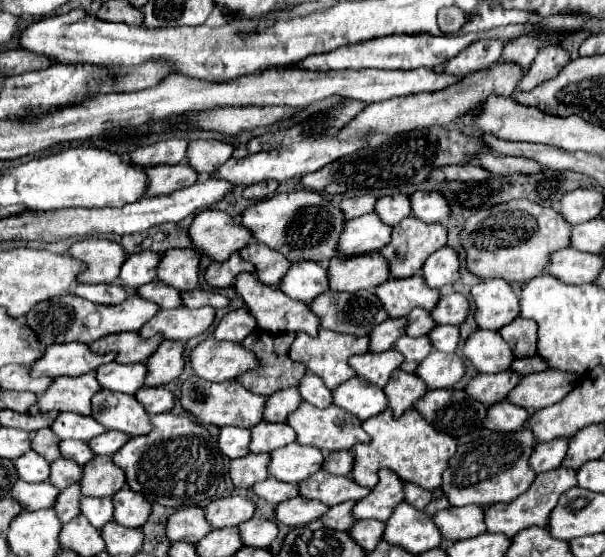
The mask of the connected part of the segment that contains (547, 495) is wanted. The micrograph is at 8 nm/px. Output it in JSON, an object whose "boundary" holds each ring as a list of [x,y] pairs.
{"boundary":[[[563,466],[555,468],[555,470],[549,470],[549,472],[543,472],[543,474],[537,474],[537,478],[531,484],[531,488],[527,492],[523,492],[519,498],[515,498],[509,504],[489,506],[485,510],[487,532],[499,532],[499,534],[505,534],[507,538],[513,538],[519,530],[525,530],[525,528],[531,528],[531,526],[547,526],[549,512],[555,508],[559,496],[565,490],[569,490],[569,488],[573,488],[577,484],[575,476],[577,476],[575,470],[567,470]]]}

